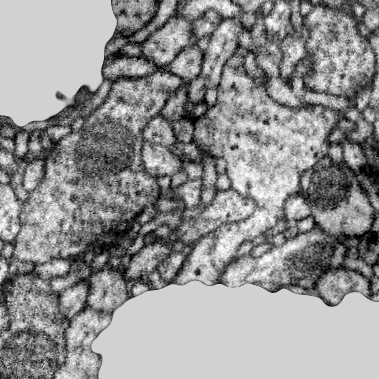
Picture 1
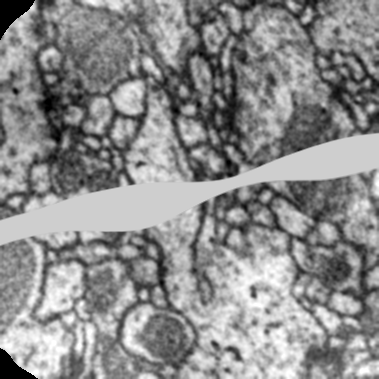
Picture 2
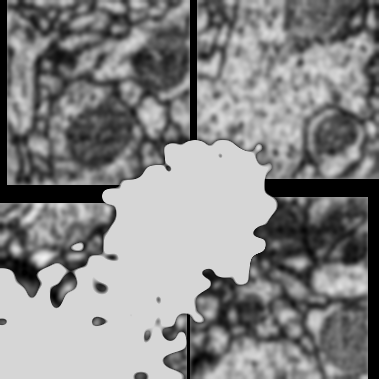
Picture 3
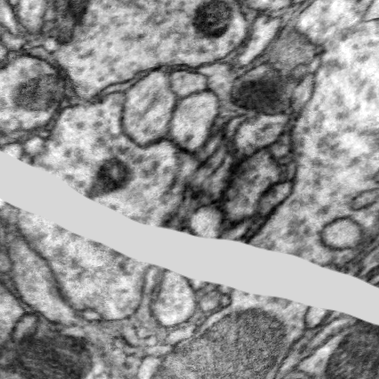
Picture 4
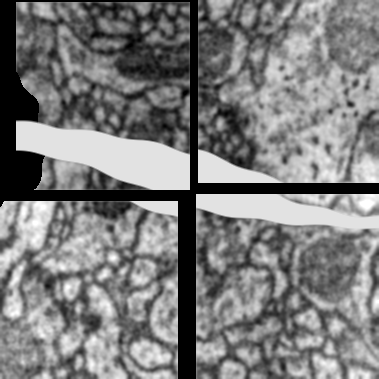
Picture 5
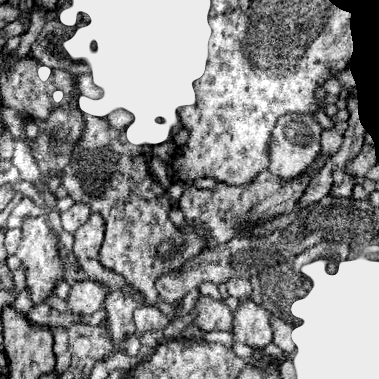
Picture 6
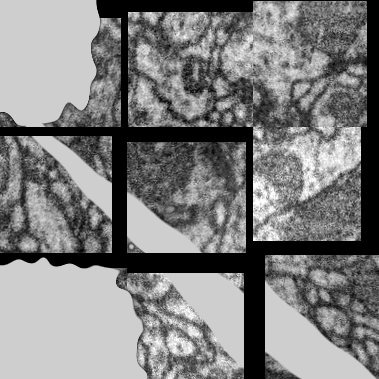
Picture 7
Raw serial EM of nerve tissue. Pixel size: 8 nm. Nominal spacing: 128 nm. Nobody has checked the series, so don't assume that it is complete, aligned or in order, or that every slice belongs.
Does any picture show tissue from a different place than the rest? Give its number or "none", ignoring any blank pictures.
4

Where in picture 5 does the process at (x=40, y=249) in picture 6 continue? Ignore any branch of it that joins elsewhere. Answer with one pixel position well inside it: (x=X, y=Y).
(x=102, y=350)

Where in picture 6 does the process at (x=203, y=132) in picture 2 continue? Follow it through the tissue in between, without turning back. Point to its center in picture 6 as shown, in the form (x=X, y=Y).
(x=87, y=238)

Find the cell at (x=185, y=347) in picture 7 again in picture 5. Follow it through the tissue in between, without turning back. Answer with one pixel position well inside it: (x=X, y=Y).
(x=232, y=373)

